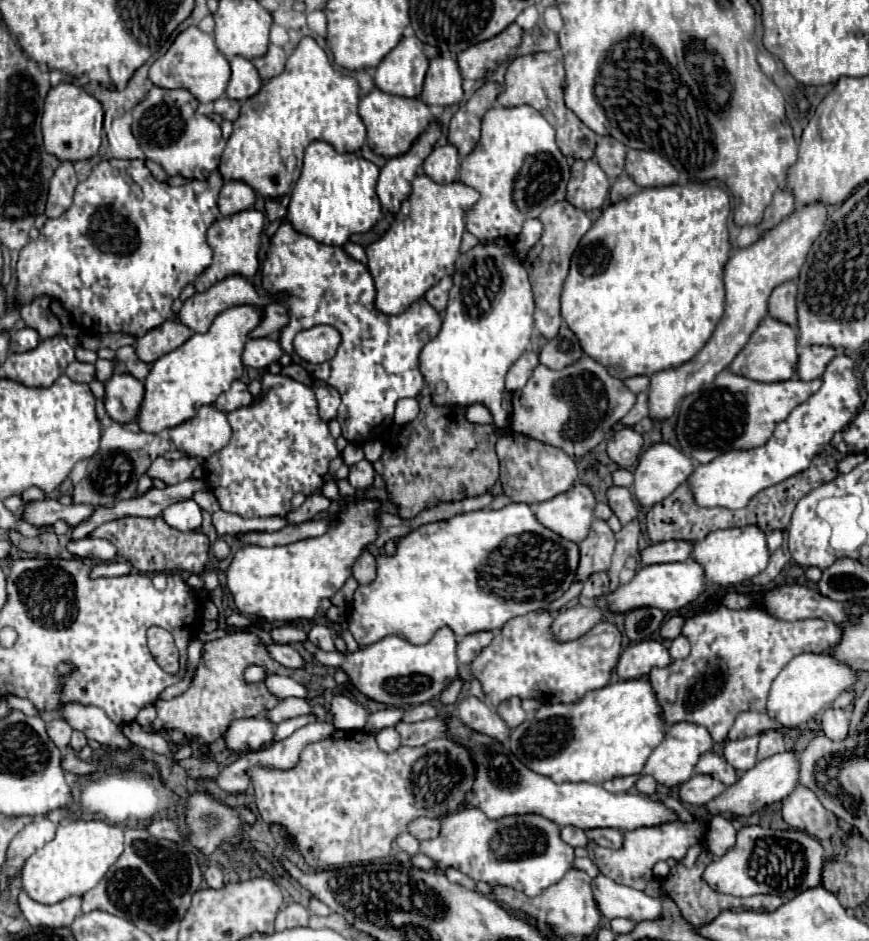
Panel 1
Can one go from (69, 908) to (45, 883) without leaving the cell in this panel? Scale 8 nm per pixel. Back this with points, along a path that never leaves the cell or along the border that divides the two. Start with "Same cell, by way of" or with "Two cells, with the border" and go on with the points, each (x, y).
Two cells, with the border (21, 889), (25, 890), (31, 899), (44, 904), (55, 904), (72, 896), (82, 896)

